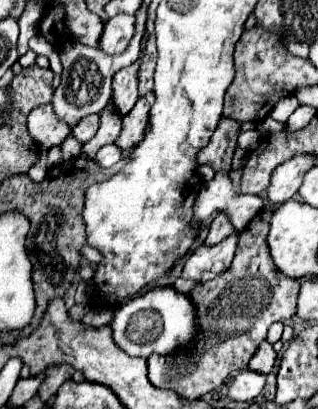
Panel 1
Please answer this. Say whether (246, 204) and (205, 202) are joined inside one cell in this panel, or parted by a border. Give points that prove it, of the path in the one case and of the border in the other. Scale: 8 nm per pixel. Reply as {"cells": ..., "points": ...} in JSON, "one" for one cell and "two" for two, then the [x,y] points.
{"cells":"one","points":[[225,198]]}

